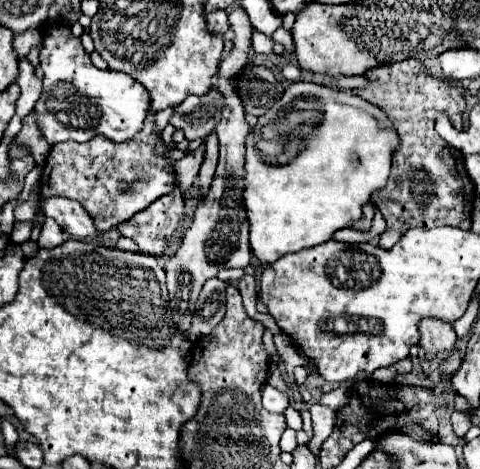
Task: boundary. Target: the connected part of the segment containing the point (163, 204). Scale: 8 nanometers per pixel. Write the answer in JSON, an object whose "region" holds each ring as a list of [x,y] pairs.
{"region":[[[179,192],[165,194],[137,212],[127,222],[119,224],[119,232],[131,238],[143,254],[161,256],[169,246],[171,236],[185,218],[185,200]]]}

